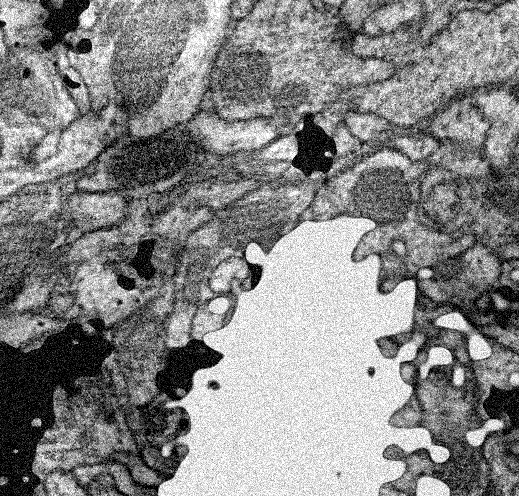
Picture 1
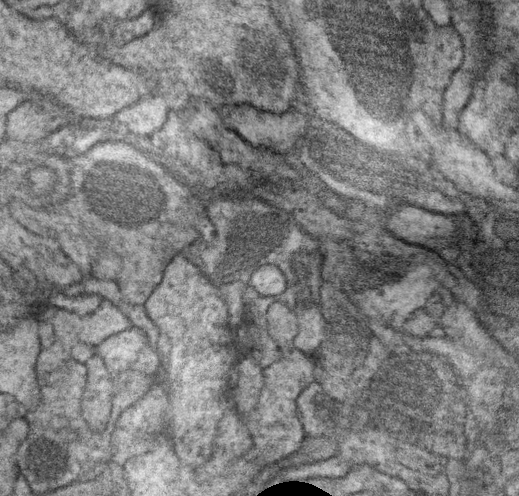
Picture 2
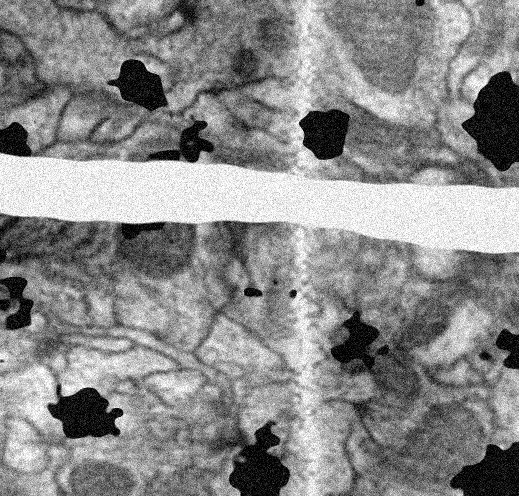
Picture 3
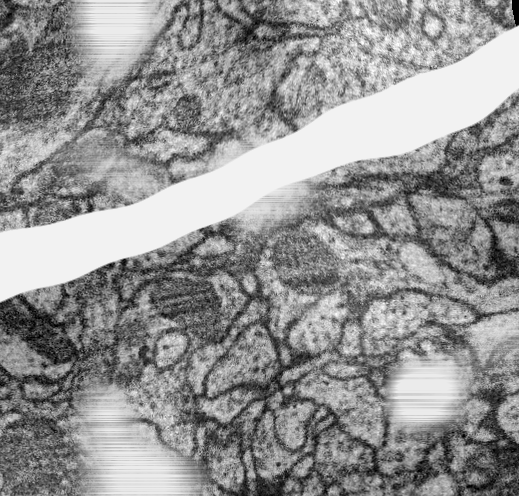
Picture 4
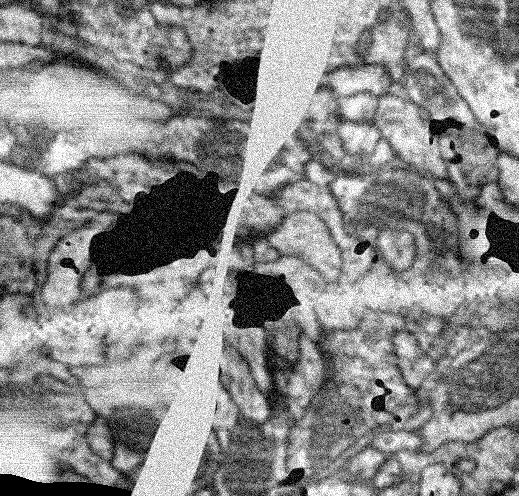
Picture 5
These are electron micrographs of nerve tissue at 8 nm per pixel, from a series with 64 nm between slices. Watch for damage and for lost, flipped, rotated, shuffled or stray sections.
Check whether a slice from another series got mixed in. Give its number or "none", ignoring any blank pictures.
none

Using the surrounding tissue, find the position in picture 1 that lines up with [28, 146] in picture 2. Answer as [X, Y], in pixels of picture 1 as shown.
[459, 163]

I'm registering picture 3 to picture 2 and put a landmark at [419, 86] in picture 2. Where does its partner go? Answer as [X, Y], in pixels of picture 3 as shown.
[426, 59]

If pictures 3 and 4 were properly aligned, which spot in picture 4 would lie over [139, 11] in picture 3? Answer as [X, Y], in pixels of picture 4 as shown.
[303, 9]

